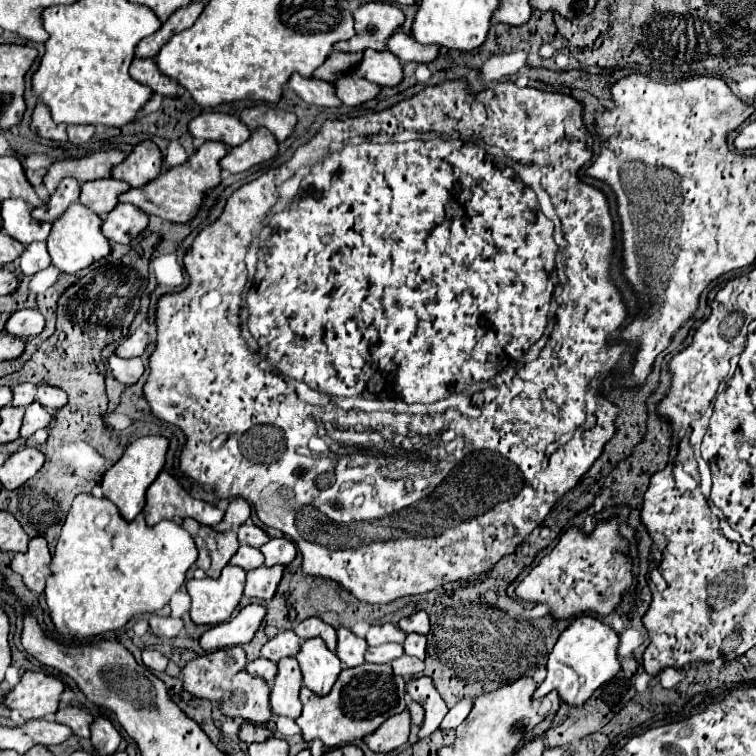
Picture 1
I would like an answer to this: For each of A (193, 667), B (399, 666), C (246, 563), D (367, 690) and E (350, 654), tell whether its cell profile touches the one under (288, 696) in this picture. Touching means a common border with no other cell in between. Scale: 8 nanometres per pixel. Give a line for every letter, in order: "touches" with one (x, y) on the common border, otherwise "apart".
A: touches (269, 698)
B: apart
C: apart
D: touches (301, 702)
E: apart

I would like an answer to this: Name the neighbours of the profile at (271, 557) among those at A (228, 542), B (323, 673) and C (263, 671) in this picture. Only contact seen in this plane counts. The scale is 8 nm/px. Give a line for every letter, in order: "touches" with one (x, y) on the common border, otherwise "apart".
A: apart
B: apart
C: apart

